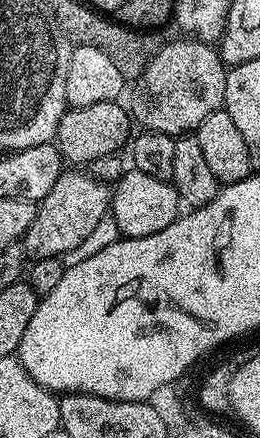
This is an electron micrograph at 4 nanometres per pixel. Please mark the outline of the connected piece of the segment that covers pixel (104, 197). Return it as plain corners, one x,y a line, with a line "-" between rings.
62,170
59,181
55,181
51,193
47,193
47,197
43,197
37,204
35,221
31,221
23,240
24,254
30,260
68,256
92,233
95,225
110,214
110,184
100,183
95,176
84,175
81,171
84,170

